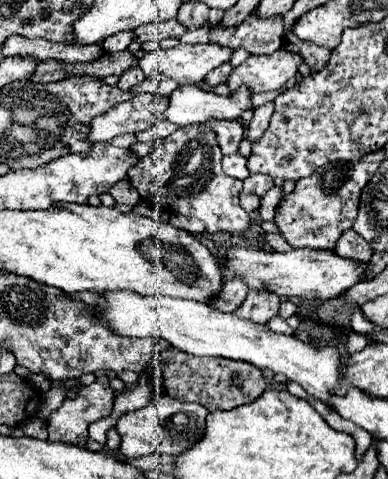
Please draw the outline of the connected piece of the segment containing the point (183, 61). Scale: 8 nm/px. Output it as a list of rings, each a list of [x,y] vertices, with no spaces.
[[[178,44],[168,50],[148,52],[138,66],[148,80],[166,76],[178,82],[178,86],[198,84],[216,66],[228,62],[232,50],[218,44]]]

